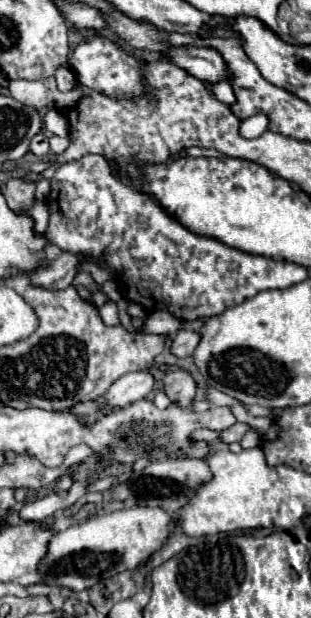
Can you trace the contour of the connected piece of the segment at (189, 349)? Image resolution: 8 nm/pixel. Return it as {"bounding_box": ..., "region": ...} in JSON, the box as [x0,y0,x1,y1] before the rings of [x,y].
{"bounding_box":[171,330,199,358],"region":[[[179,330],[171,342],[171,354],[175,354],[177,358],[191,356],[197,344],[199,344],[199,334],[195,334],[191,330]]]}

